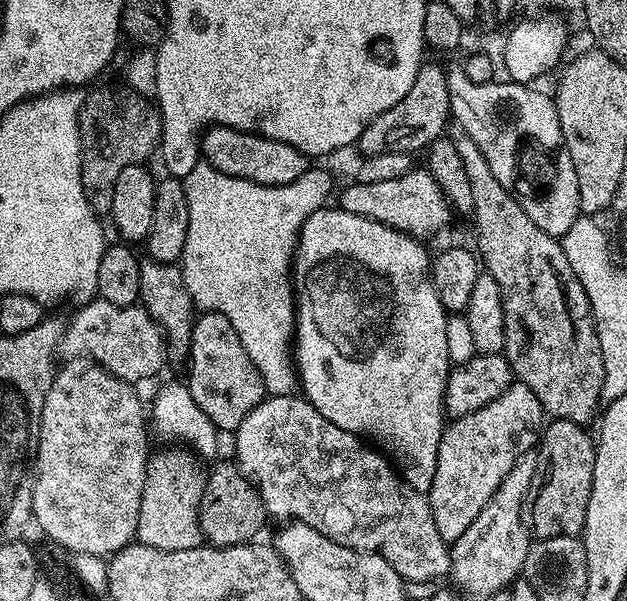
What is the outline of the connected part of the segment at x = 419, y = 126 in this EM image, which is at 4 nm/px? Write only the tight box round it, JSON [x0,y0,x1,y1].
[357,63,451,158]

